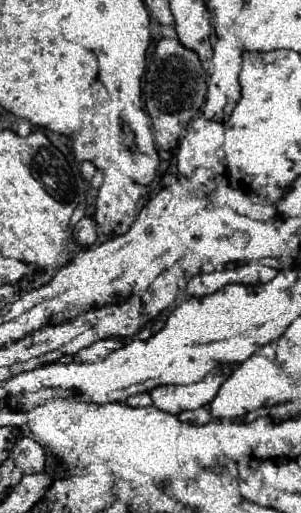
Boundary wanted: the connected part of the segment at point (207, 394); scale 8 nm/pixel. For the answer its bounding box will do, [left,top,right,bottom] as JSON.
[152,364,238,416]

